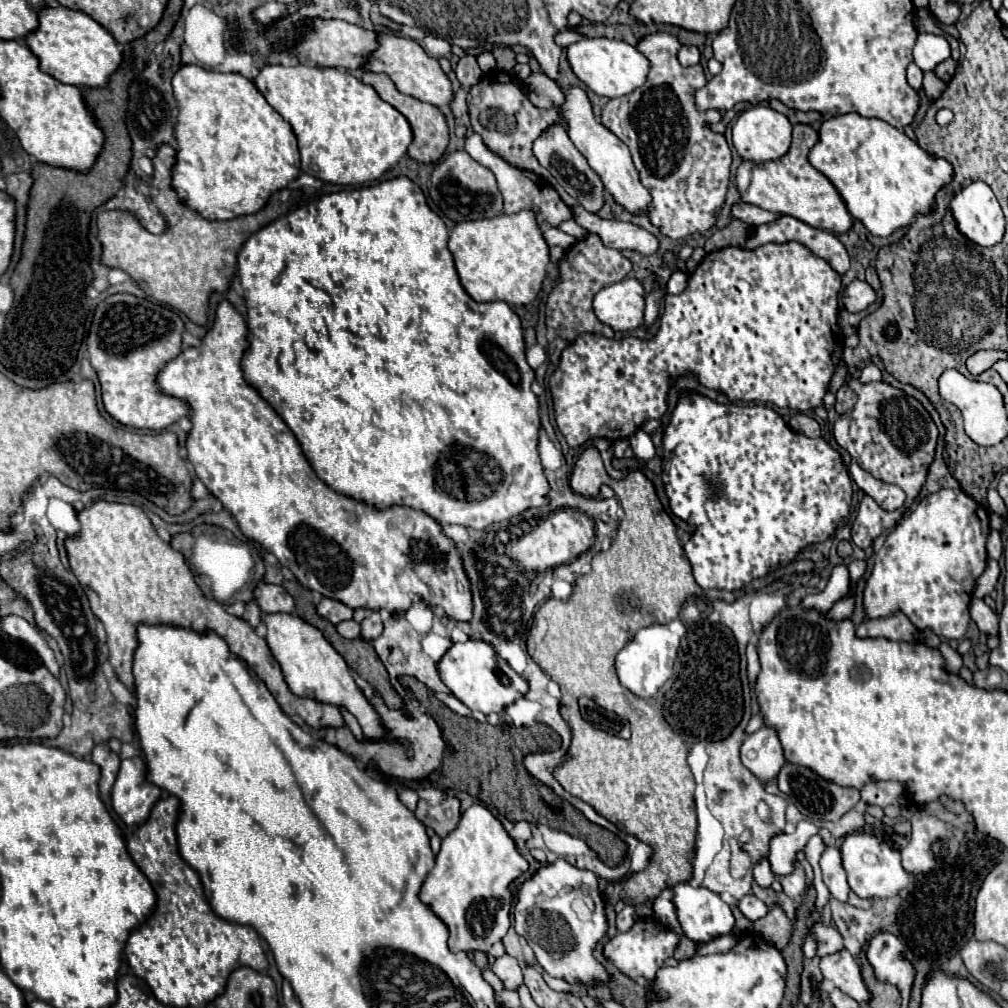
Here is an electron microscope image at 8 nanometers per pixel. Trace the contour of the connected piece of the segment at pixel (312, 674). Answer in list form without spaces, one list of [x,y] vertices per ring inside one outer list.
[[[269,613],[263,615],[263,621],[267,627],[265,641],[273,657],[281,665],[283,677],[295,695],[321,699],[323,703],[331,705],[345,705],[359,721],[367,739],[385,737],[385,729],[379,725],[377,713],[373,711],[373,707],[369,705],[369,701],[365,699],[353,677],[349,675],[345,659],[341,659],[341,655],[333,649],[333,645],[321,635],[321,631],[317,631],[317,627],[309,625],[305,619],[293,613]]]

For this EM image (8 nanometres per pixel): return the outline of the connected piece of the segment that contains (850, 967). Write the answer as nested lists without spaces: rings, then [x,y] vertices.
[[[847,949],[821,957],[819,967],[823,979],[831,981],[837,989],[851,995],[855,1001],[869,1001],[869,991],[865,989],[861,979],[861,969]]]

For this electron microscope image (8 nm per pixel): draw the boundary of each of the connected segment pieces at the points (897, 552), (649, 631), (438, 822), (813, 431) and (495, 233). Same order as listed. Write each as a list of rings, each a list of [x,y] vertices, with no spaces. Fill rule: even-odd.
[[[941,489],[937,493],[927,495],[917,503],[913,511],[909,511],[895,531],[891,531],[885,539],[885,545],[877,553],[875,567],[867,579],[867,587],[863,593],[863,605],[867,617],[885,617],[893,611],[903,611],[917,629],[933,629],[935,635],[947,639],[963,639],[969,627],[969,601],[973,597],[973,589],[981,573],[987,565],[985,539],[989,535],[989,515],[975,501],[969,499],[961,489]]]
[[[675,619],[669,623],[653,623],[649,627],[643,627],[631,637],[625,647],[615,657],[615,671],[623,687],[627,687],[637,697],[653,697],[657,689],[671,677],[673,663],[677,659],[679,651],[679,639],[685,635],[685,625]]]
[[[447,797],[441,805],[433,807],[425,801],[419,801],[417,809],[415,809],[417,819],[425,825],[431,827],[441,839],[447,837],[461,821],[461,807],[459,807],[459,799],[455,797]]]
[[[797,413],[789,419],[789,425],[793,431],[801,433],[801,435],[807,435],[807,437],[819,437],[821,431],[819,431],[819,425],[813,417],[807,417],[803,413]]]
[[[531,211],[457,223],[449,235],[449,251],[455,257],[463,289],[477,303],[503,301],[507,305],[529,305],[541,291],[551,263],[549,247]]]

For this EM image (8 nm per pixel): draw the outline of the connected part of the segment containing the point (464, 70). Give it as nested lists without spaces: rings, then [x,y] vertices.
[[[463,55],[463,57],[459,59],[459,63],[457,63],[455,75],[457,75],[459,83],[461,83],[465,89],[469,89],[469,87],[473,87],[475,83],[479,83],[479,79],[481,79],[481,69],[479,69],[475,57],[473,57],[473,55]]]

